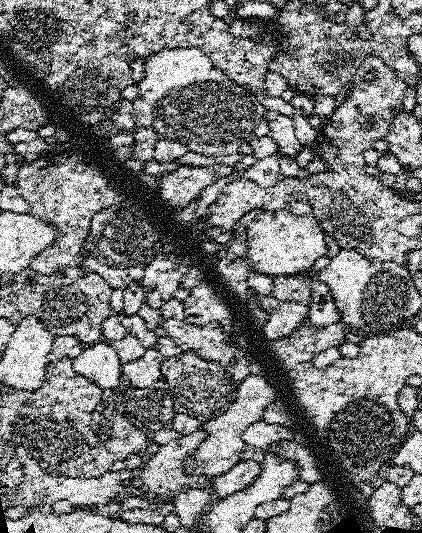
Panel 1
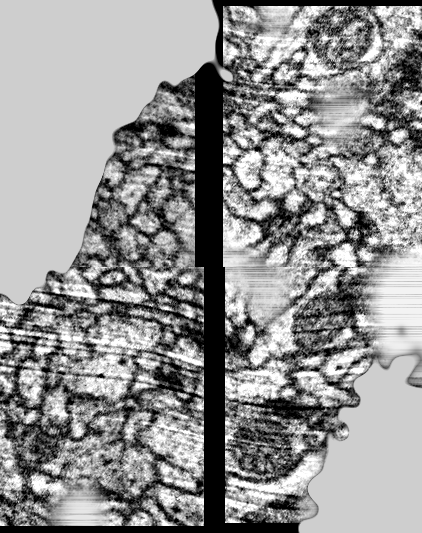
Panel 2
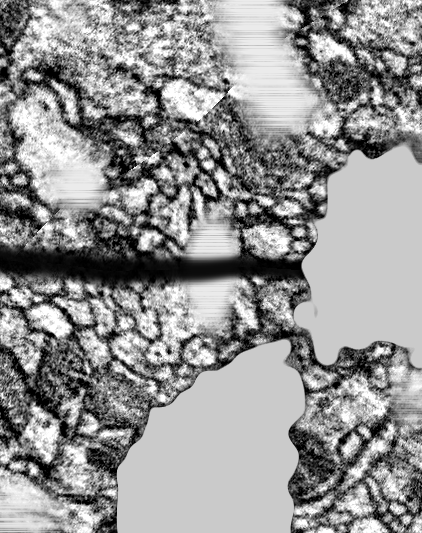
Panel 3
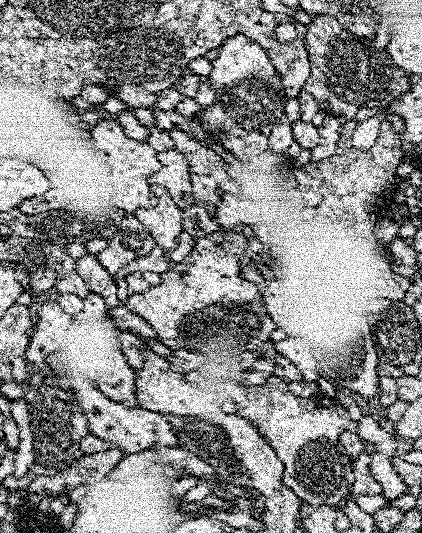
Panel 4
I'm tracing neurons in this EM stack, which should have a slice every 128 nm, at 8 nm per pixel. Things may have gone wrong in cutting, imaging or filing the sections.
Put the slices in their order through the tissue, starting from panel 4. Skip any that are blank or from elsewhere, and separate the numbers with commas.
4, 1, 3, 2

